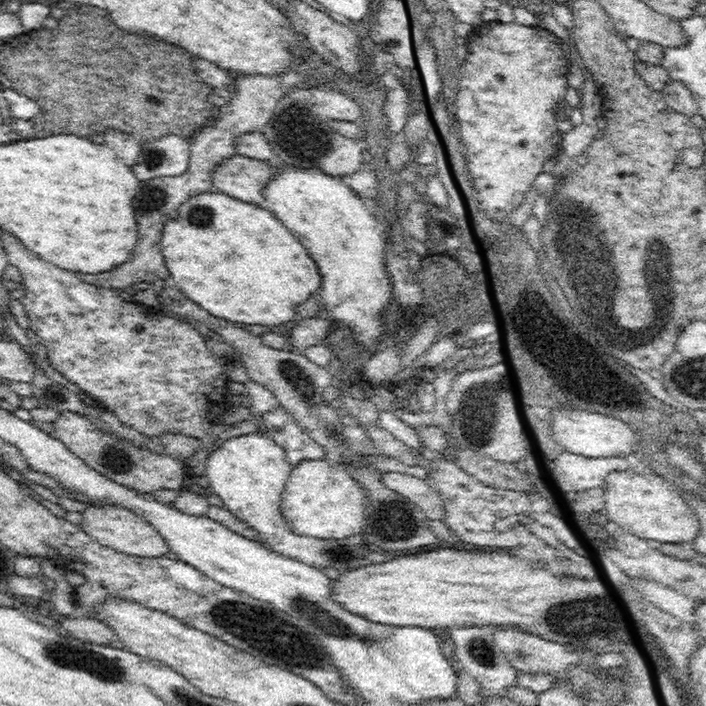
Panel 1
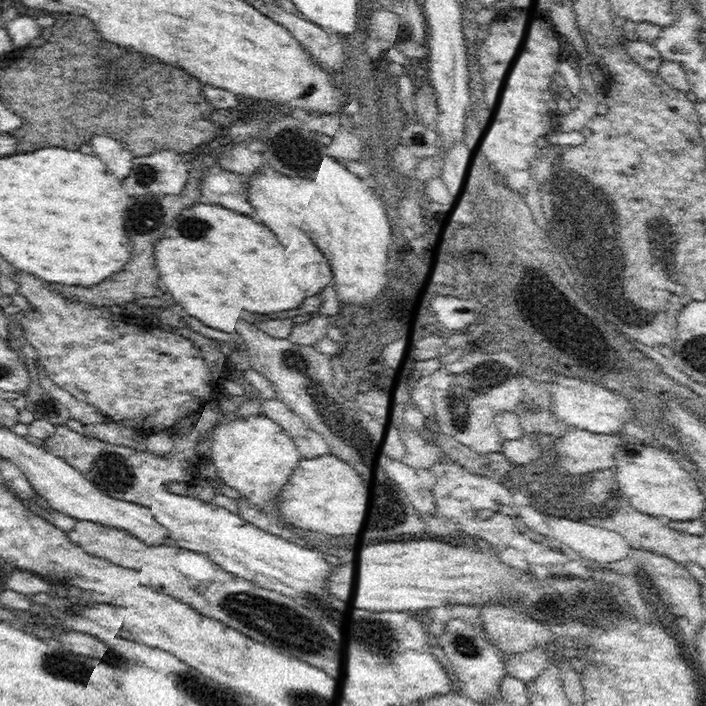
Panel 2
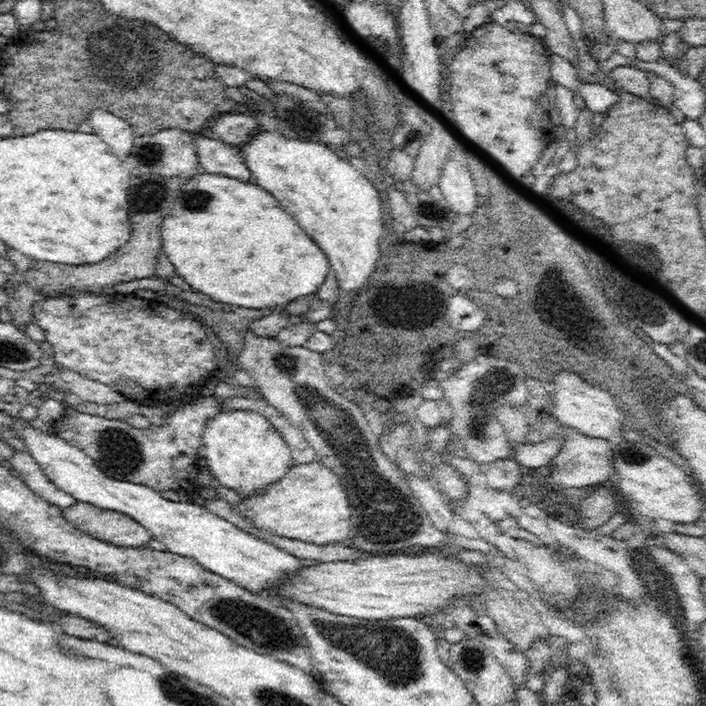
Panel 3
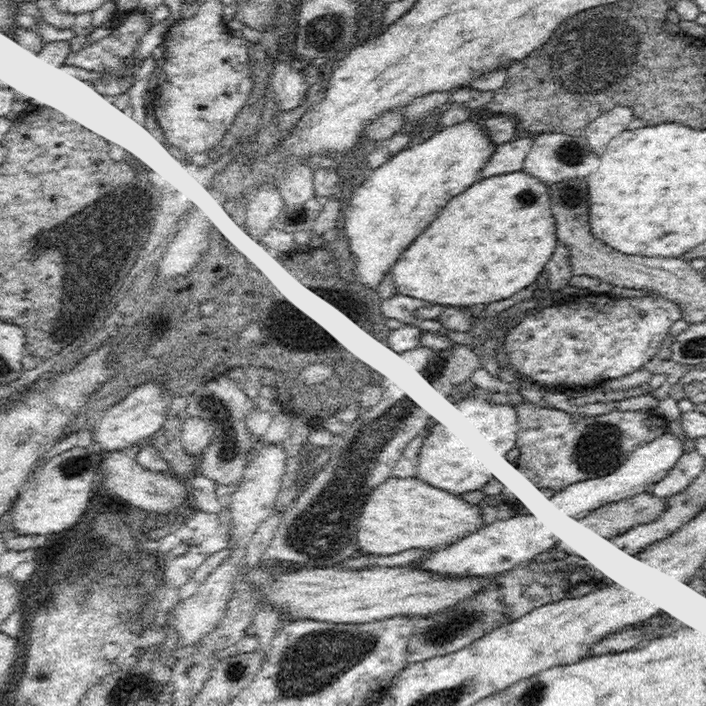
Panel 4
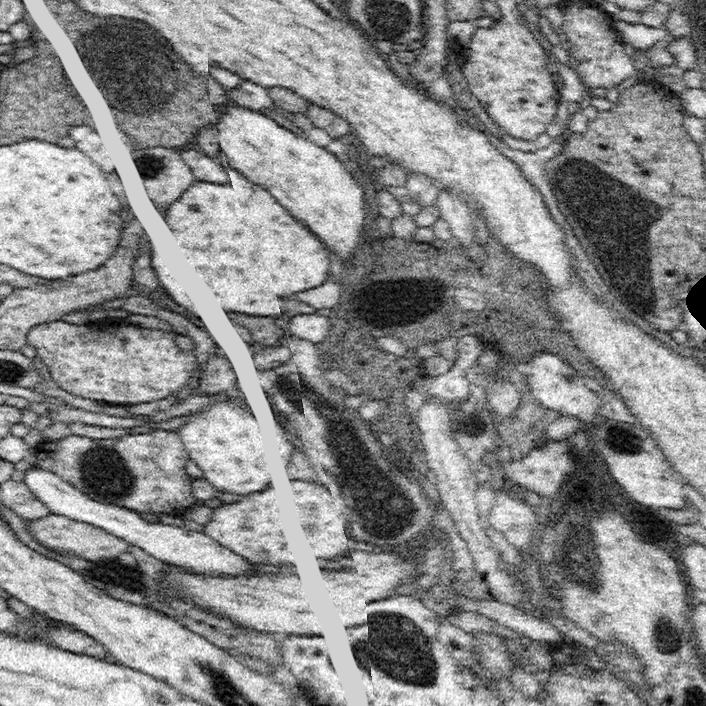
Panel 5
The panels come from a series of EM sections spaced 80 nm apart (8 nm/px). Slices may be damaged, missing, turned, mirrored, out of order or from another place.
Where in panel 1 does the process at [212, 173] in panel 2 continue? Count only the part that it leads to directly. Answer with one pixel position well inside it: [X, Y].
[246, 179]

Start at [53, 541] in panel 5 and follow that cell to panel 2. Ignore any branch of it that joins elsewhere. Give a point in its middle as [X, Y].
[106, 542]

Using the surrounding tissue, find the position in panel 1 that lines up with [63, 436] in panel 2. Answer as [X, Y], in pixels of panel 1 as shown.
[68, 422]

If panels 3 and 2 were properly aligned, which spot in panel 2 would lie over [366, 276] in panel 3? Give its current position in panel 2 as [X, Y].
[371, 280]

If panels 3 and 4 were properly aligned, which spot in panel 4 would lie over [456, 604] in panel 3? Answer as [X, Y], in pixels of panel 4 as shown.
[247, 616]

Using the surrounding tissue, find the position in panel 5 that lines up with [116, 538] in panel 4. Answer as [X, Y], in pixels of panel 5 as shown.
[589, 515]

